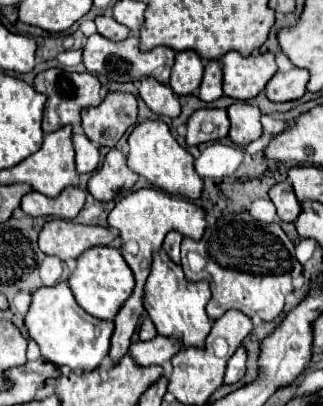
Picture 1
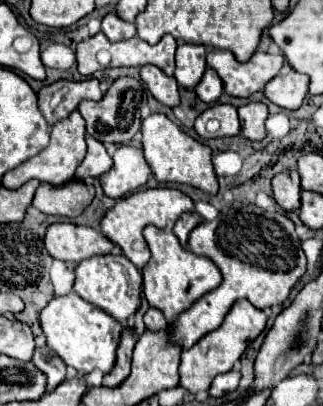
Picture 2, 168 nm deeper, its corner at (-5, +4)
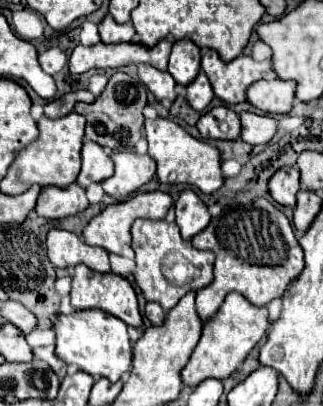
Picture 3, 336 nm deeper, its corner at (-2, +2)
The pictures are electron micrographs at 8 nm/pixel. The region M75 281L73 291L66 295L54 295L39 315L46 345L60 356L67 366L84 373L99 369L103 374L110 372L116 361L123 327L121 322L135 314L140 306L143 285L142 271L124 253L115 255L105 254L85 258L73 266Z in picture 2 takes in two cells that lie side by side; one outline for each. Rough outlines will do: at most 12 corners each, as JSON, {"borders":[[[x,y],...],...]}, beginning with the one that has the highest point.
{"borders":[[[124,253],[73,266],[73,291],[119,322],[140,306],[142,271]],[[74,291],[39,315],[67,366],[110,372],[123,327]]]}

